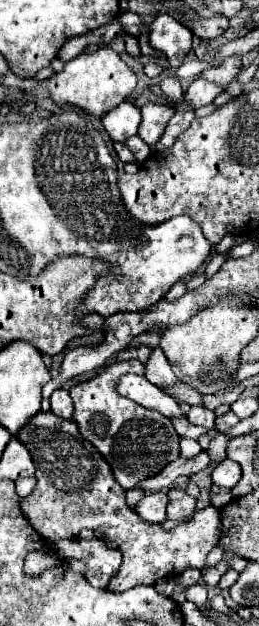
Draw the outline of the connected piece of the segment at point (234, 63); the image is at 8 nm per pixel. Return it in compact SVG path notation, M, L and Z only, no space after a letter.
M228 57L220 67L212 67L212 69L206 69L200 73L202 79L206 81L212 81L220 87L226 87L228 83L232 83L240 71L242 63L240 63L240 57Z

